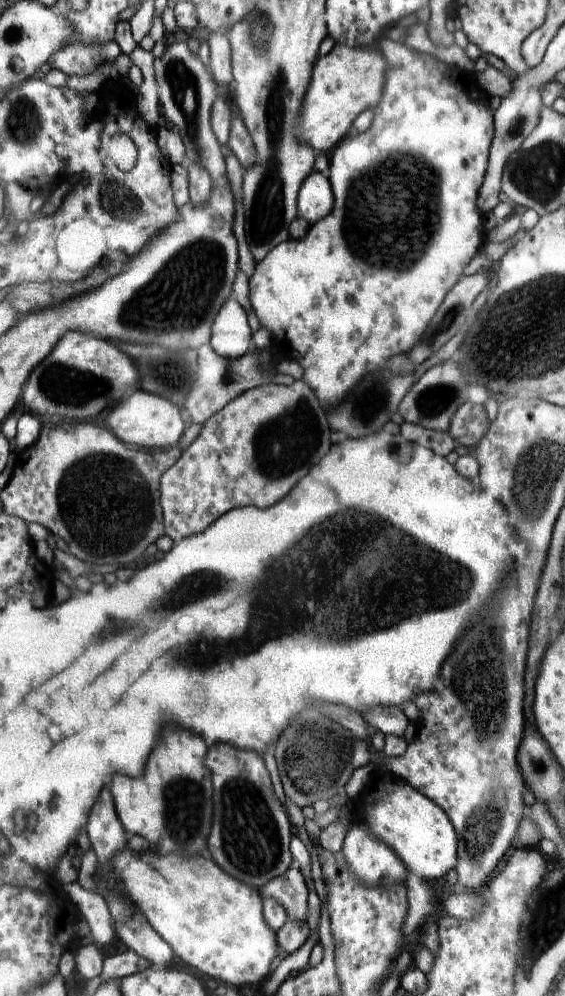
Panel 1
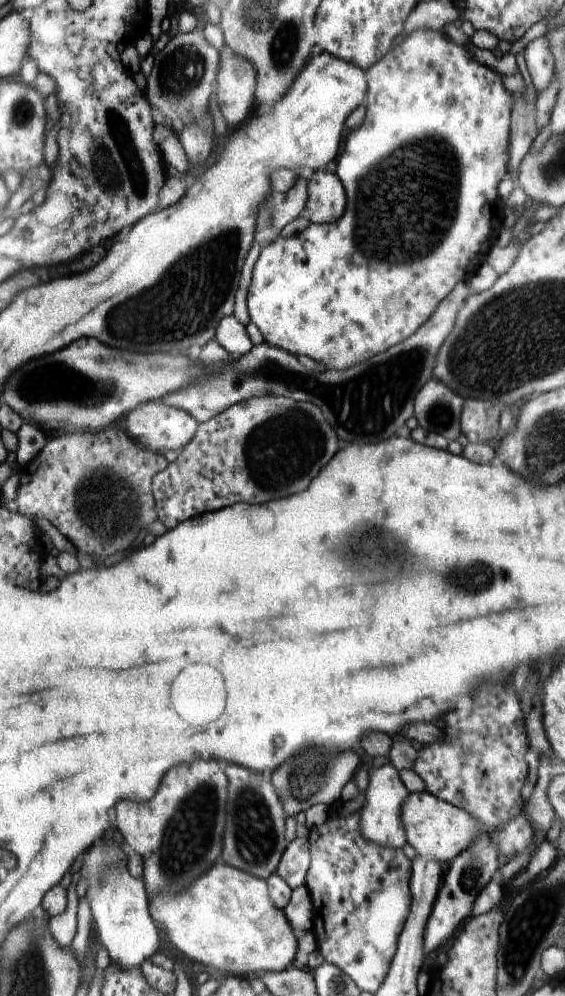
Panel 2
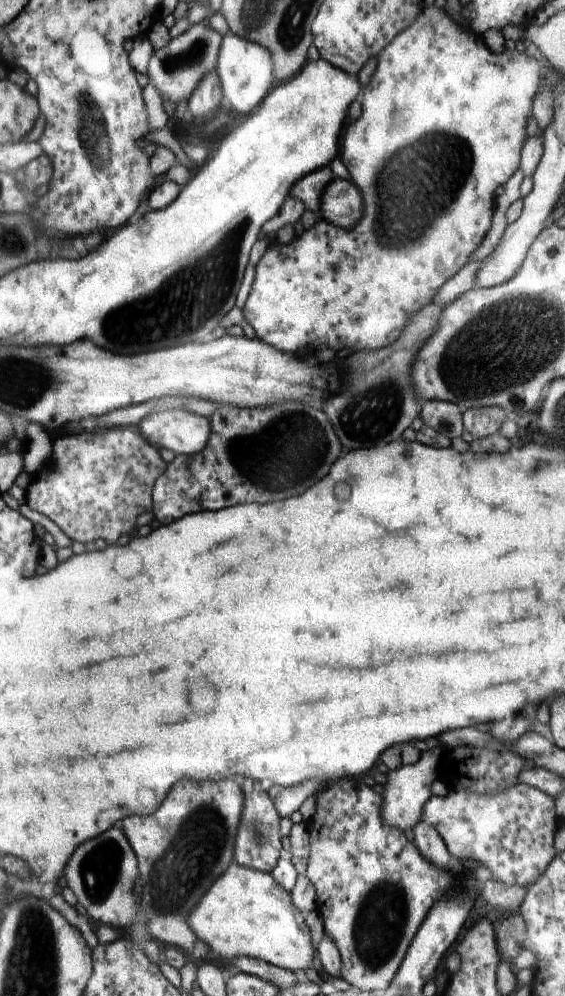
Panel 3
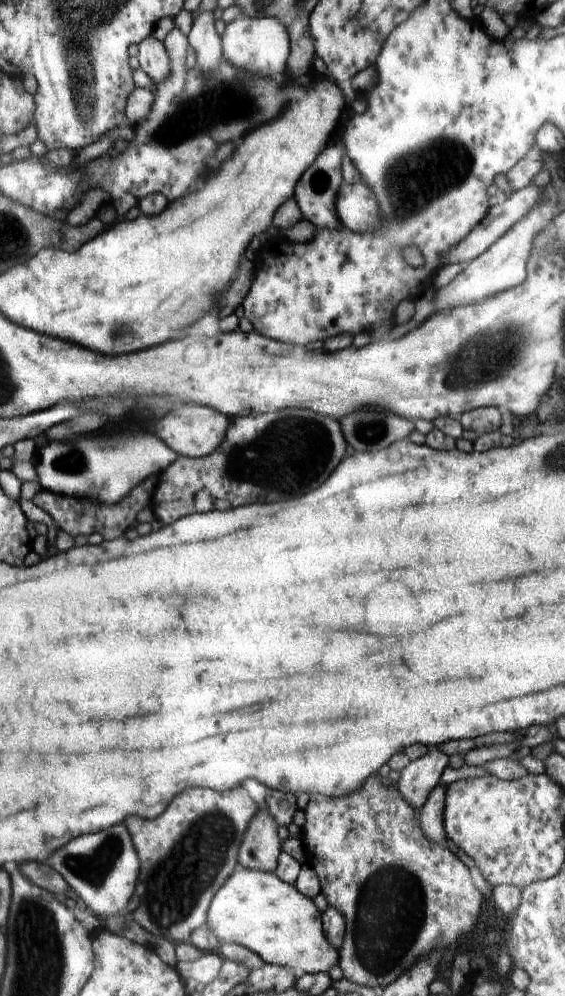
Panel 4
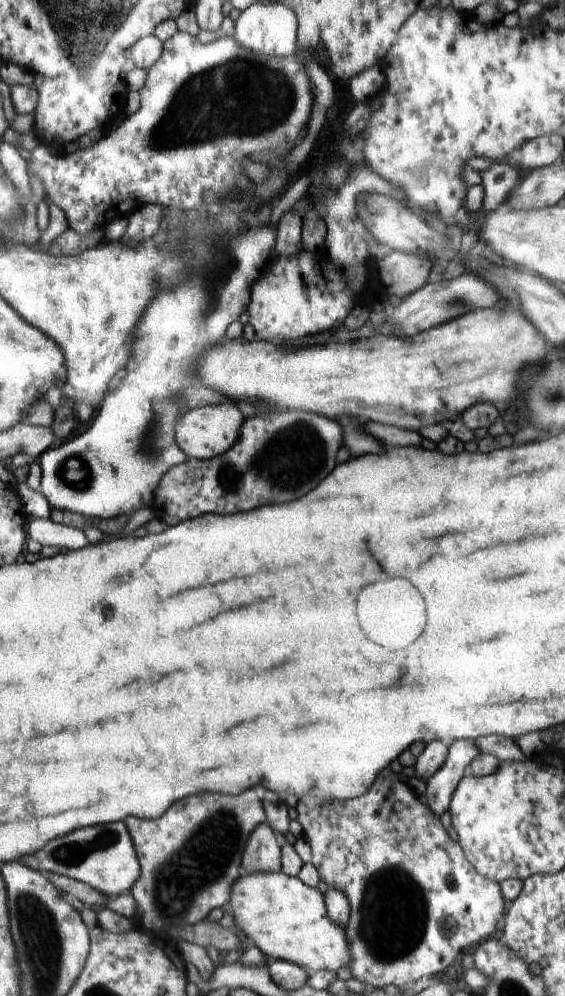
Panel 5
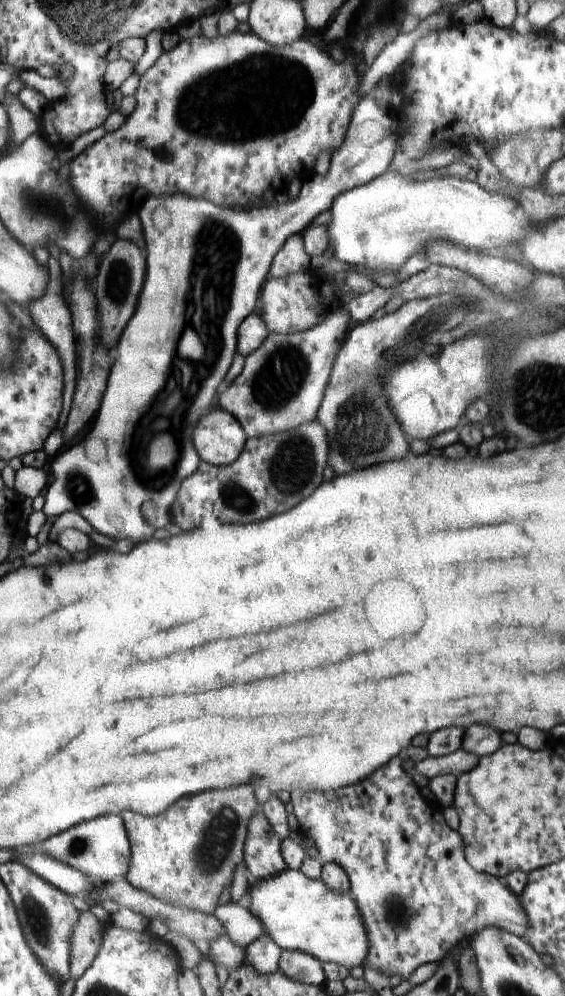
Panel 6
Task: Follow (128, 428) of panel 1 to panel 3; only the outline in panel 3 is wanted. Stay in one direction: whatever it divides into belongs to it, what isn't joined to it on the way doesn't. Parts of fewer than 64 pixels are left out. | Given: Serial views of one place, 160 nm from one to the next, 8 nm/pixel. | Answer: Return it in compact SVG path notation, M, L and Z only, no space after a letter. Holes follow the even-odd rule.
M166 409L150 413L139 422L136 429L154 447L168 448L176 456L200 453L209 444L209 438L212 436L212 422L205 415L197 415L180 409Z

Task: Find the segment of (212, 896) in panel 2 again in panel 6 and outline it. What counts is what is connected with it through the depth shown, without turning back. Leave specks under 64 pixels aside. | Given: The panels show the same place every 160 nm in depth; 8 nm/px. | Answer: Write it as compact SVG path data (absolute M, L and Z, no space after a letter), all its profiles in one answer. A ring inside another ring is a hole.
M285 870L274 877L258 881L250 886L249 911L260 919L266 933L282 950L302 951L317 958L321 963L329 962L347 968L349 971L354 966L364 966L368 957L369 941L358 910L357 903L345 894L338 894L320 878L308 878L302 871Z

